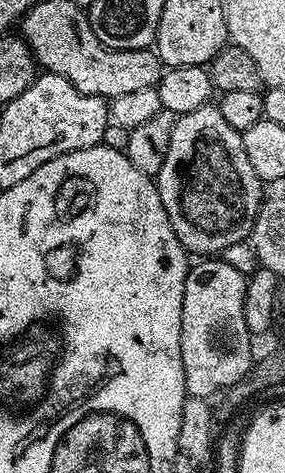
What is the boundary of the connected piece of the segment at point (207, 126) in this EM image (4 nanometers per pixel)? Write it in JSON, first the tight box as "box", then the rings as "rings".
{"box":[155,103,263,255],"rings":[[[208,103],[189,114],[178,116],[175,131],[171,131],[167,159],[163,159],[163,167],[155,180],[167,219],[177,232],[181,245],[190,254],[220,255],[224,249],[231,247],[231,243],[239,243],[252,234],[257,213],[261,210],[263,182],[259,175],[255,175],[255,167],[247,163],[247,151],[243,151],[241,134],[223,119],[216,104]]]}

